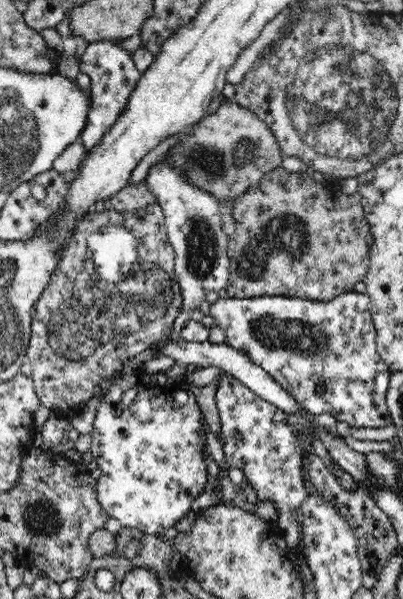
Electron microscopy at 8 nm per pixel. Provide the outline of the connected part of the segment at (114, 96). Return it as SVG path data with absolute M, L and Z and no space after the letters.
M119 38L92 41L79 59L80 72L90 78L91 97L93 97L93 110L89 112L87 128L82 131L81 138L85 148L90 149L98 143L103 134L107 132L127 104L131 90L135 88L141 72L135 67L131 53L117 46Z

